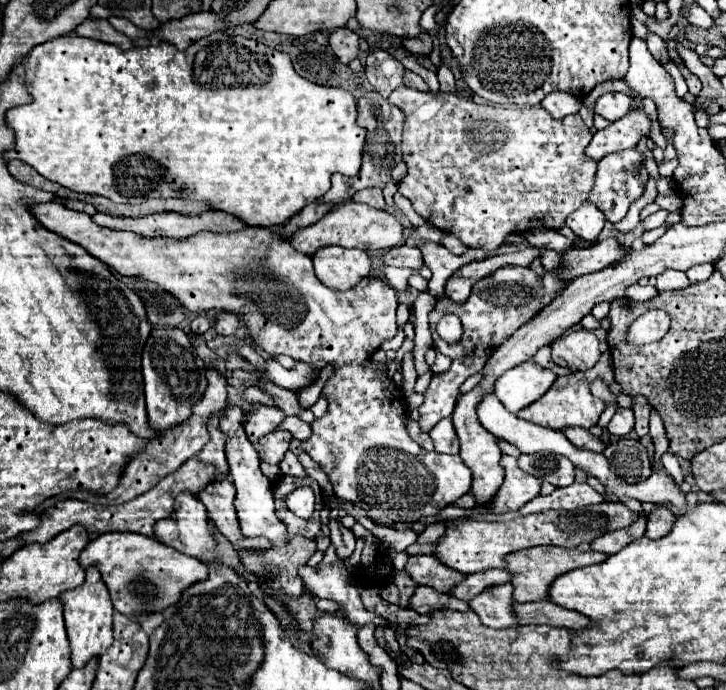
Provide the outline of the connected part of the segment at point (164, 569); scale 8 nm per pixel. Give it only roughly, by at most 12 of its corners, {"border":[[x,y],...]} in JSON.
{"border":[[108,532],[80,566],[98,566],[130,618],[160,612],[208,568],[152,536]]}

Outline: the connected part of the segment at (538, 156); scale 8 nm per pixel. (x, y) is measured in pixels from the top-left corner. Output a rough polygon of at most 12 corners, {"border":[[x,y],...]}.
{"border":[[398,86],[398,184],[466,248],[560,230],[580,114]]}

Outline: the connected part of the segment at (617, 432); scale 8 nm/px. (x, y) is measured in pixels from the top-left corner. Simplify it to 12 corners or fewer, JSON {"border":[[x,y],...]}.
{"border":[[618,408],[606,428],[612,436],[628,436],[632,410]]}

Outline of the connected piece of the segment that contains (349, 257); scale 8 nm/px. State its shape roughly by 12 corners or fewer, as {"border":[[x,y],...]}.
{"border":[[330,246],[312,260],[318,280],[350,290],[370,274],[366,250]]}

